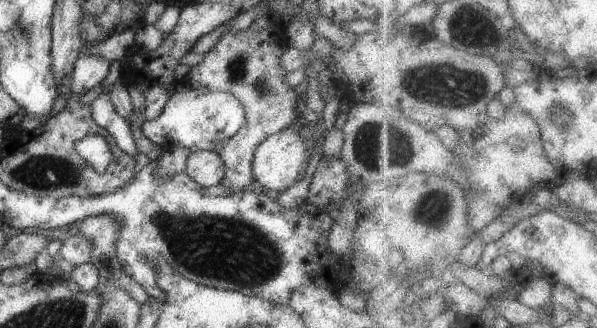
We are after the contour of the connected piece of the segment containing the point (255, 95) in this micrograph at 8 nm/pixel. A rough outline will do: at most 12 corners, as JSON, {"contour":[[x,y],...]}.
{"contour":[[226,31],[183,80],[243,104],[216,150],[220,186],[243,191],[271,134],[295,127],[283,31]]}

